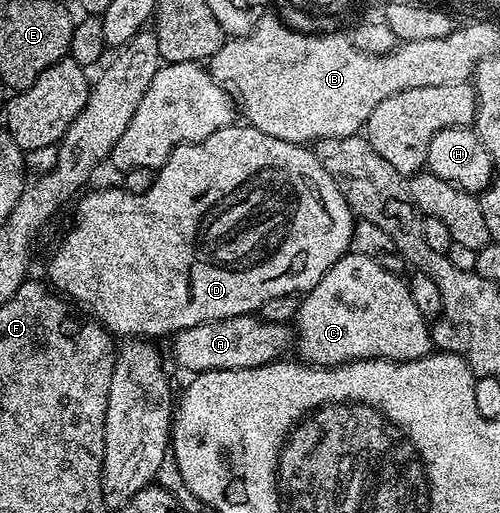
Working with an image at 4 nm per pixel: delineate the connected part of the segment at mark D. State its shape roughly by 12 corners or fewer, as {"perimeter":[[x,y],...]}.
{"perimeter":[[242,122],[77,197],[53,291],[114,338],[305,294],[356,223]]}

